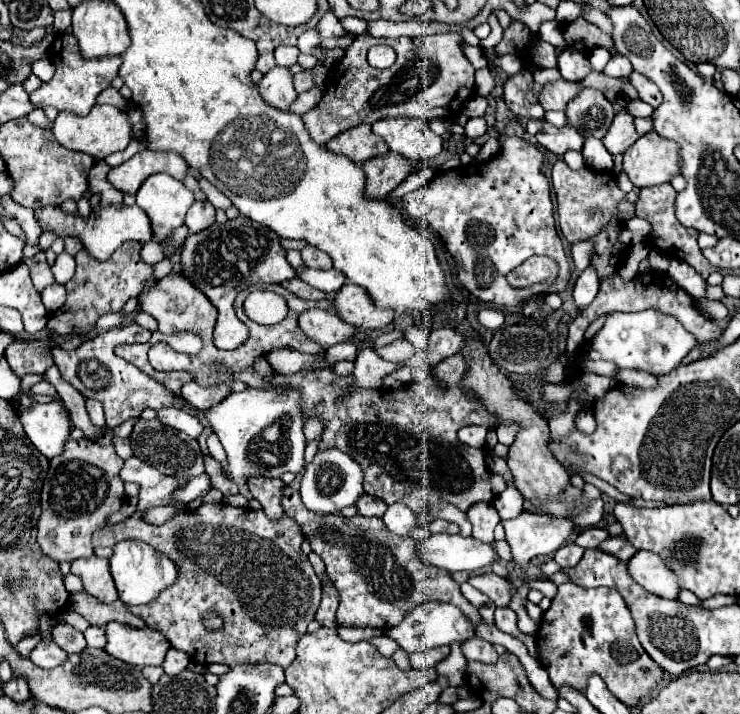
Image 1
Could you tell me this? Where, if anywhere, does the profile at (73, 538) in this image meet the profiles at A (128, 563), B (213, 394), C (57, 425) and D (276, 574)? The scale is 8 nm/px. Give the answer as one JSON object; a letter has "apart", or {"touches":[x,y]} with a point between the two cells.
{"A":"apart","B":"apart","C":{"touches":[64,449]},"D":{"touches":[91,538]}}

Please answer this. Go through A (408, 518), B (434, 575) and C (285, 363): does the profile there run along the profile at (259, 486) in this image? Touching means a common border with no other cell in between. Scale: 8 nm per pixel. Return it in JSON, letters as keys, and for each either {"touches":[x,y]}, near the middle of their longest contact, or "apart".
{"A":"apart","B":{"touches":[280,499]},"C":"apart"}

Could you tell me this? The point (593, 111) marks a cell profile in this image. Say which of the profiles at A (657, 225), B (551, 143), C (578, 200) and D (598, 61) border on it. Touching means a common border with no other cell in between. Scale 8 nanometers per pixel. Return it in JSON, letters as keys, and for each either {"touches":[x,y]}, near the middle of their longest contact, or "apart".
{"A":"apart","B":{"touches":[576,129]},"C":"apart","D":"apart"}

